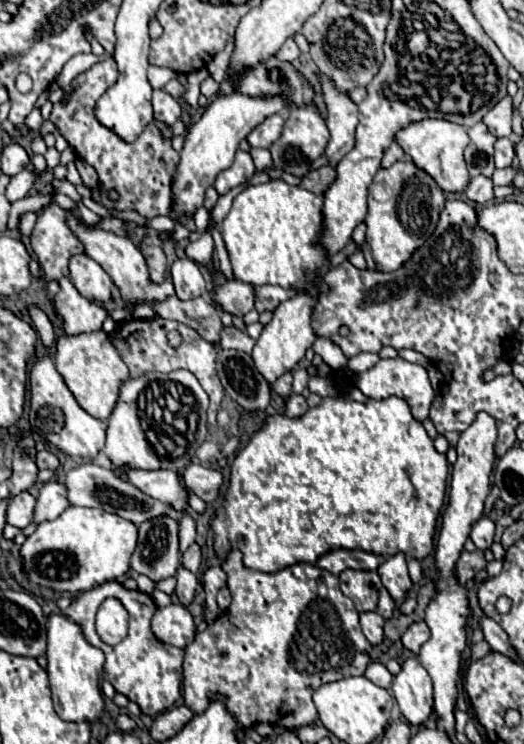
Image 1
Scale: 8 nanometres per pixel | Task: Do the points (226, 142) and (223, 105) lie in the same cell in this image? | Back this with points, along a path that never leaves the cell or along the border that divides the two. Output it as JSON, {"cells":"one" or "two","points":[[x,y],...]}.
{"cells":"one","points":[[214,124]]}

